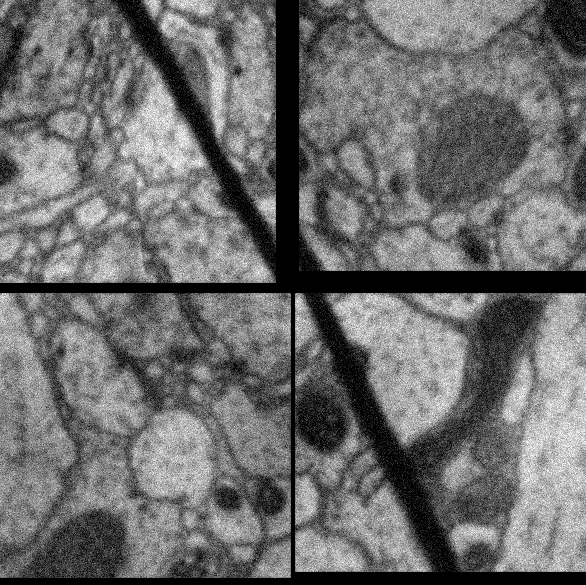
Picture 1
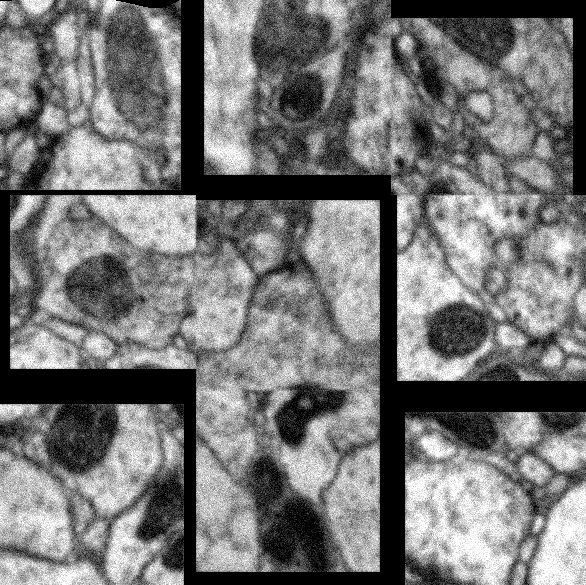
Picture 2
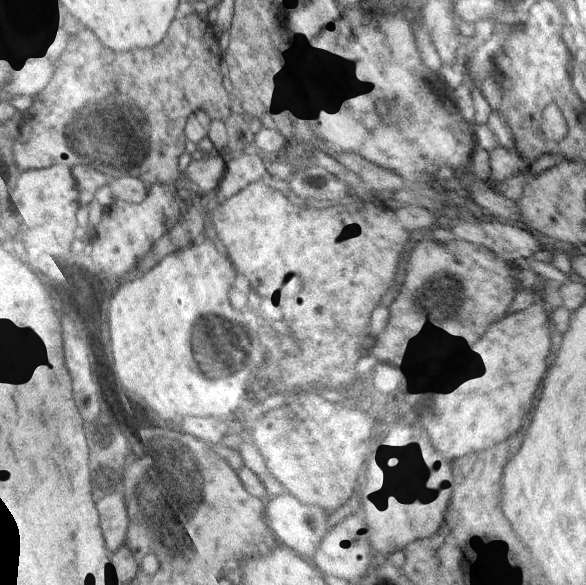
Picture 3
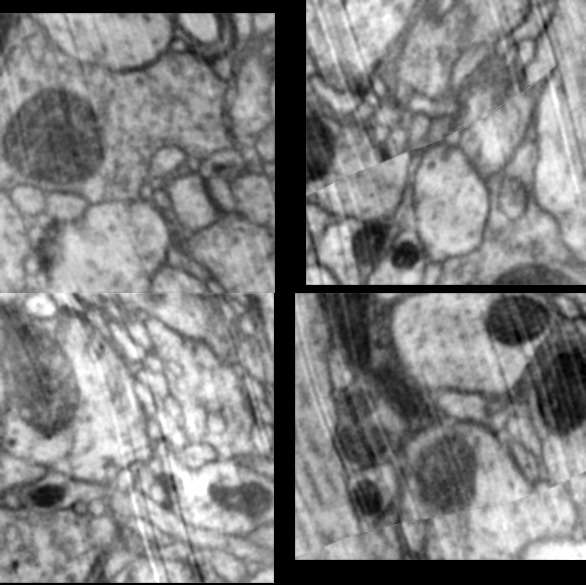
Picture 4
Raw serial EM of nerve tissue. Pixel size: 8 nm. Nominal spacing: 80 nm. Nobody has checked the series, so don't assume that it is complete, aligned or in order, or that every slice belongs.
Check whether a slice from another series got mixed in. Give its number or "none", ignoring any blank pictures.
none

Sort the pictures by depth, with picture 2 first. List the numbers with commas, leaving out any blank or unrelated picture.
2, 4, 1, 3

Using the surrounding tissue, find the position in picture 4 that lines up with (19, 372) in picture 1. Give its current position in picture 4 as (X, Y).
(579, 89)

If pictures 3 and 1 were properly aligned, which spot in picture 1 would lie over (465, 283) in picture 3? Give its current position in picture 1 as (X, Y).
(108, 272)

